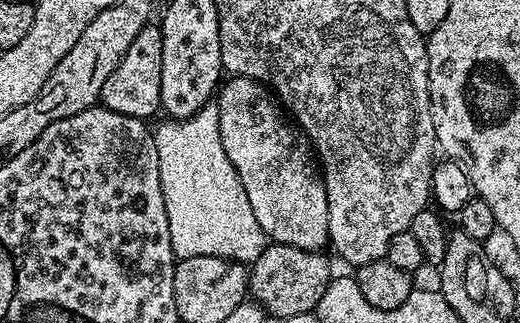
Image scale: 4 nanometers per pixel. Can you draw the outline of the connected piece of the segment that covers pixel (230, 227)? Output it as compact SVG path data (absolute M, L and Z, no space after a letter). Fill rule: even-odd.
M218 103L206 104L197 114L184 120L168 119L166 123L159 129L156 127L153 135L161 170L161 190L165 194L165 214L169 214L169 238L176 257L184 260L216 256L248 266L254 264L269 240L253 214L253 206L249 206L249 194L245 194L245 186L237 170L233 170L233 162L229 162L229 154L225 154L225 146L221 146Z

